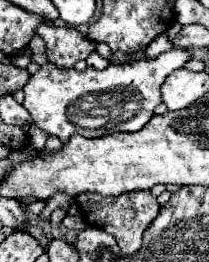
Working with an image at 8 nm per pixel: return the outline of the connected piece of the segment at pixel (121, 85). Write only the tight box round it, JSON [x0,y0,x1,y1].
[23,47,187,143]

